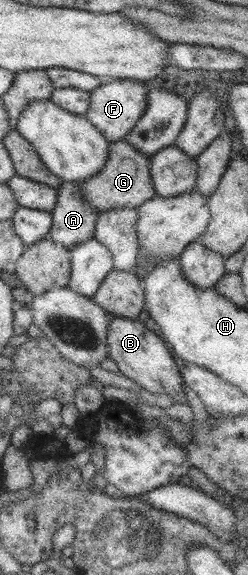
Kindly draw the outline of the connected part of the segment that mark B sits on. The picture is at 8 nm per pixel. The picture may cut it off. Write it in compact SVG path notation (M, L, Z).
M109 312L108 314L110 314L106 337L108 355L116 362L120 372L150 393L168 395L174 404L188 404L181 370L178 368L172 351L170 352L168 349L169 345L163 338L146 328L146 325L138 319L118 317L118 315Z

